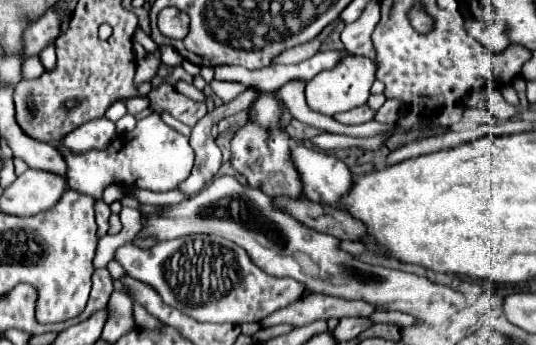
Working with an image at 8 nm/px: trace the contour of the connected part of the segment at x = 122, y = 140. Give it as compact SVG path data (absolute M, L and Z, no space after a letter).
M151 113L149 117L137 121L137 127L131 133L117 137L109 145L109 149L91 149L89 153L65 153L65 149L59 147L59 153L67 163L69 187L95 199L101 199L101 191L113 183L121 183L127 187L137 183L137 187L141 189L171 191L181 181L185 181L185 177L189 177L195 159L189 137L165 125L157 113Z

